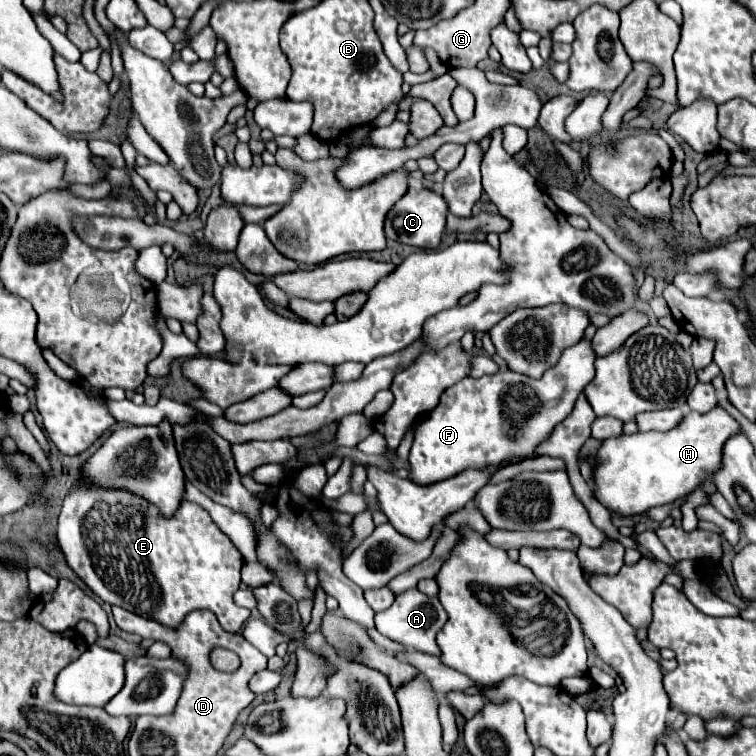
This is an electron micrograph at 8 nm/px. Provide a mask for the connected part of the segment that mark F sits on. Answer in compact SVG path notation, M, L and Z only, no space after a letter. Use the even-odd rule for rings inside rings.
M581 339L563 351L559 363L547 369L541 379L531 379L513 371L499 371L495 375L485 375L481 379L461 379L457 385L445 389L439 405L429 413L427 419L417 423L415 441L409 453L411 479L419 485L437 483L449 479L469 467L481 469L491 463L501 463L513 455L529 455L533 449L549 437L557 423L561 423L573 409L579 393L595 375L595 359L591 339ZM525 383L539 397L541 407L521 423L511 425L509 417L503 413L503 397L509 387Z

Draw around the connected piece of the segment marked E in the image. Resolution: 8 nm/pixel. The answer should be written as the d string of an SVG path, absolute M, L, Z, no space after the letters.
M79 475L63 501L57 537L69 567L89 585L93 593L111 605L159 621L167 627L177 627L185 613L193 609L209 609L229 633L237 633L251 615L249 609L243 609L233 601L233 593L241 583L239 571L243 565L243 555L217 527L211 515L193 501L183 499L177 511L165 517L157 505L145 501L145 497L135 497L135 493L129 493L127 489L101 489L85 483Z

